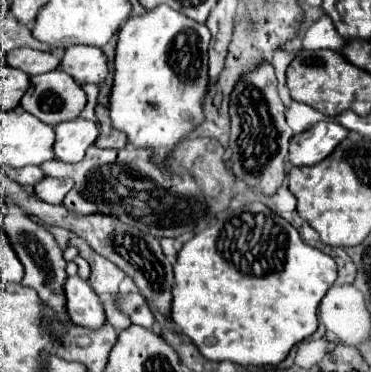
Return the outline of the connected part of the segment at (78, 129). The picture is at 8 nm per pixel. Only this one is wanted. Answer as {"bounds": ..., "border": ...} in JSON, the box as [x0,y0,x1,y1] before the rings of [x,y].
{"bounds":[55,118,99,162],"border":[[[77,118],[57,124],[55,134],[55,158],[63,162],[79,162],[83,160],[87,148],[95,144],[99,128],[91,120]]]}

